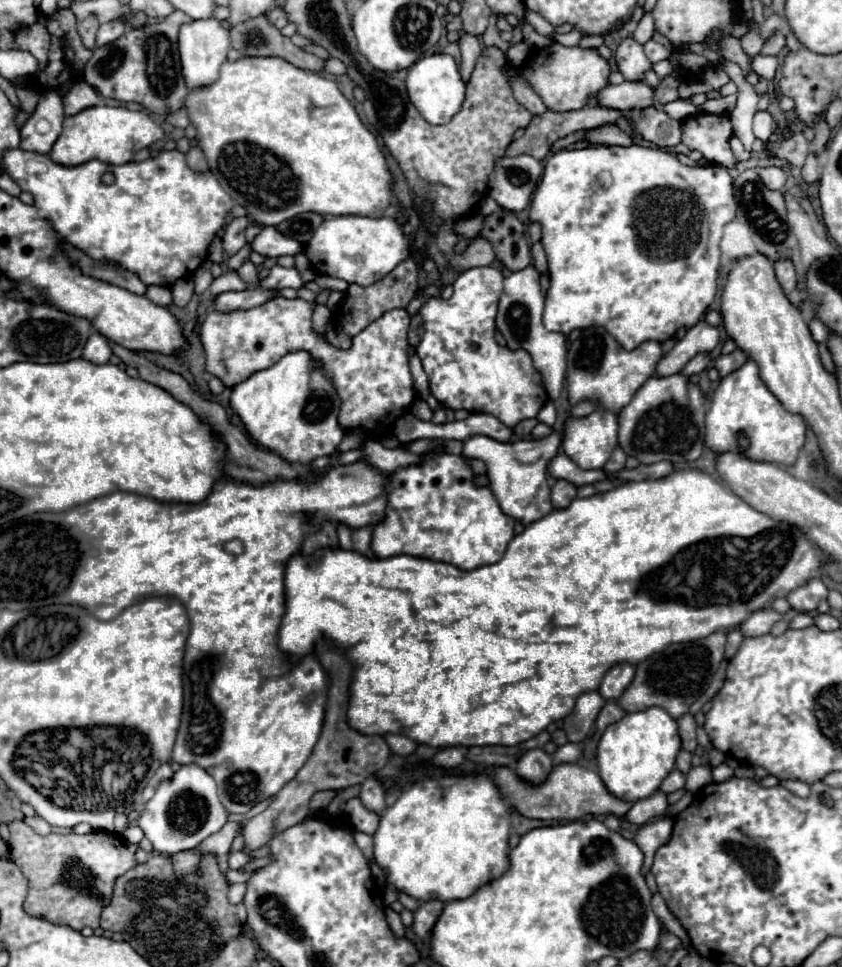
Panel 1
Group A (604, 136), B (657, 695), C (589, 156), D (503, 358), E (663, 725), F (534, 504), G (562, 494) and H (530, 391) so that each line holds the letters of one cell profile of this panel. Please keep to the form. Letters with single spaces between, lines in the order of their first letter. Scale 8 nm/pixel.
A
B
C
D H
E
F
G

